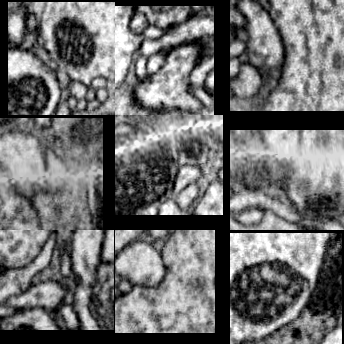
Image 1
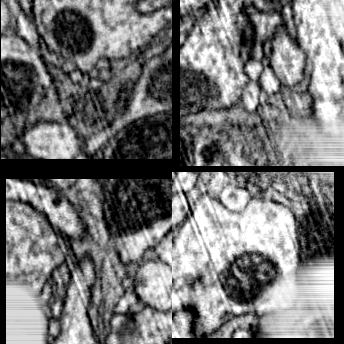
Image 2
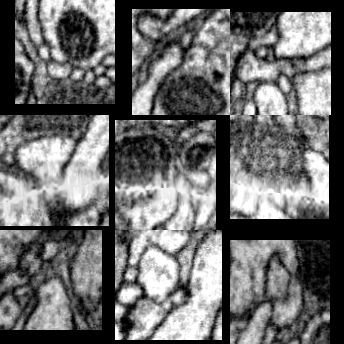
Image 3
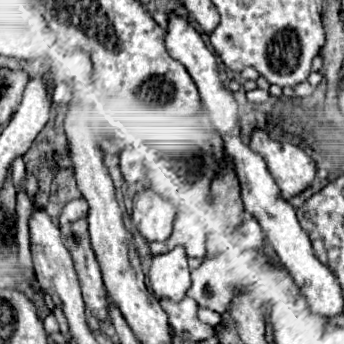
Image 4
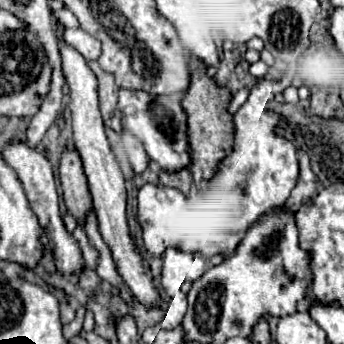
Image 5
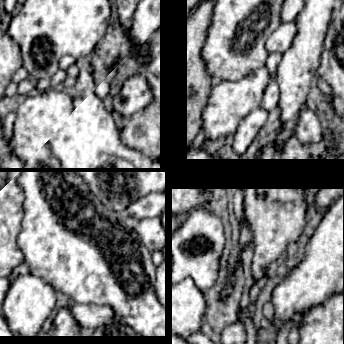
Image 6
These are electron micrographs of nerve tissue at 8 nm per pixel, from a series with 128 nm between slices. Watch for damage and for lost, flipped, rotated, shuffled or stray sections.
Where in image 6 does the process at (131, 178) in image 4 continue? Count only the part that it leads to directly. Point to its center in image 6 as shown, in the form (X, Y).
(248, 130)

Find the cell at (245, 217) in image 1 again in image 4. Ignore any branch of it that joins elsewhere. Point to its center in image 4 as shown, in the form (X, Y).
(76, 210)

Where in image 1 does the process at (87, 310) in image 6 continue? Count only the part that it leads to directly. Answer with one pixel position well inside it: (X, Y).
(209, 286)

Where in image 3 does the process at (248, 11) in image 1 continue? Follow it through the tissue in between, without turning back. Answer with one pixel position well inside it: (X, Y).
(272, 106)

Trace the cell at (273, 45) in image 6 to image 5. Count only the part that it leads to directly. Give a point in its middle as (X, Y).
(88, 47)

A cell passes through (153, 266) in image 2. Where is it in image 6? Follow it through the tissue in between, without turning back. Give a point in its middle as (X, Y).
(184, 307)

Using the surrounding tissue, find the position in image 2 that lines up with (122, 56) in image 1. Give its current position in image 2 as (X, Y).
(147, 36)

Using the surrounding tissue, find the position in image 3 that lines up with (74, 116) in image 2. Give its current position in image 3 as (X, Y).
(61, 125)

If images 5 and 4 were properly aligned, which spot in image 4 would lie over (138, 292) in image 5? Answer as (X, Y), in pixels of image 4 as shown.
(125, 300)

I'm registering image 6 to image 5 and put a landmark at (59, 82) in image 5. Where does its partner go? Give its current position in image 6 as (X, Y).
(316, 73)

